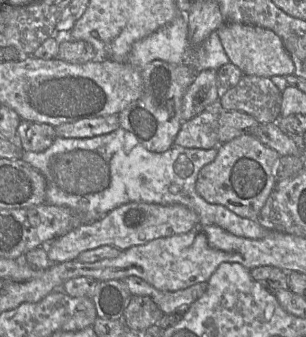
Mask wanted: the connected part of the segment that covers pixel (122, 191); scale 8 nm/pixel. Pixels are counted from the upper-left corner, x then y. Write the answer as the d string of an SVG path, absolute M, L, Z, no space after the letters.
M119 127L117 130L100 135L95 136L91 138L62 138L62 137L56 137L53 144L47 148L46 150L42 152L31 152L31 151L24 151L22 154L21 159L30 164L33 168L38 170L45 178L46 180L46 204L56 205L56 206L64 206L67 208L70 208L77 214L79 214L82 217L82 223L83 224L89 224L91 222L94 222L98 219L101 219L103 216L105 216L107 213L112 211L113 209L116 209L117 207L129 203L129 202L145 202L150 204L160 204L160 205L173 205L173 204L181 204L189 209L193 210L199 218L199 226L208 226L208 225L214 225L218 226L225 231L234 234L239 237L249 238L249 239L262 239L270 235L271 232L277 232L277 231L270 231L269 229L261 226L257 220L255 219L248 219L248 218L242 218L238 216L237 214L233 213L231 210L229 210L227 207L220 205L220 204L212 204L205 201L196 191L195 185L196 180L199 174L199 171L201 168L209 163L211 163L215 157L217 156L217 148L211 148L211 149L199 149L199 148L186 148L178 145L173 145L171 148L169 148L165 152L156 153L148 151L146 148L144 148L134 134L131 132Z

